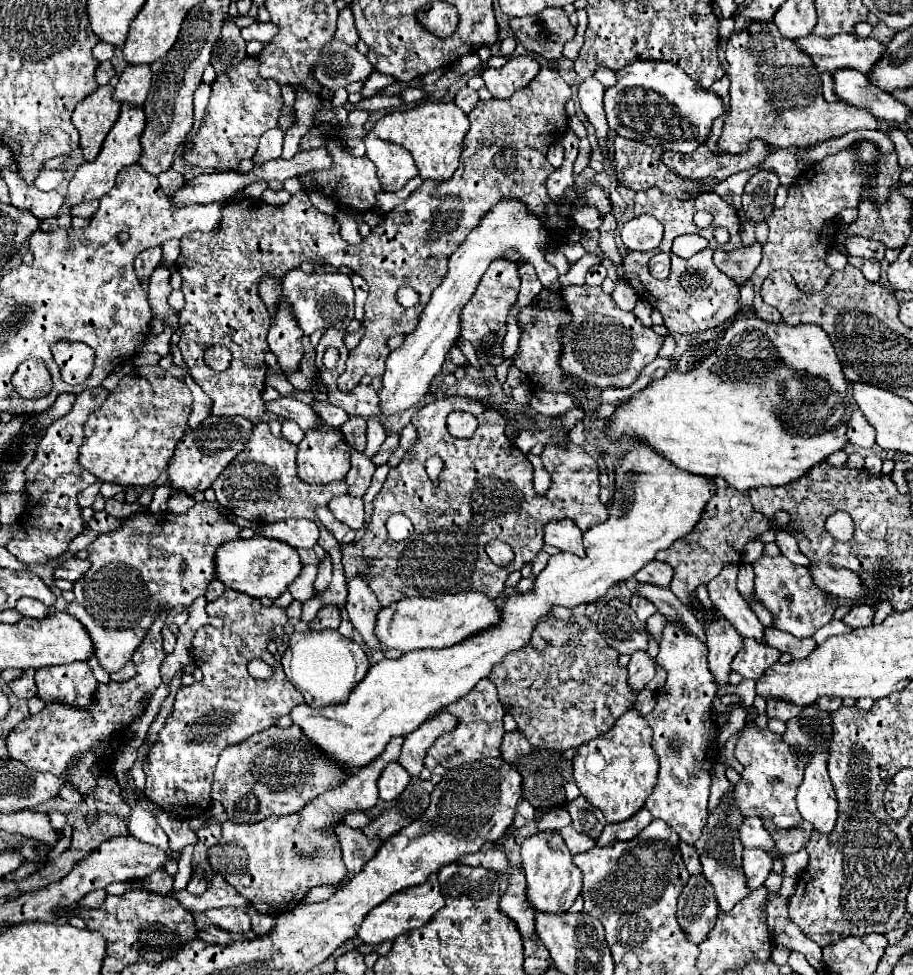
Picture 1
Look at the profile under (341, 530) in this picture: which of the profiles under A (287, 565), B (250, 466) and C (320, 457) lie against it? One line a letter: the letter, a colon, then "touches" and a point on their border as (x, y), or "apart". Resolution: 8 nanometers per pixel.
A: apart
B: touches (316, 514)
C: apart

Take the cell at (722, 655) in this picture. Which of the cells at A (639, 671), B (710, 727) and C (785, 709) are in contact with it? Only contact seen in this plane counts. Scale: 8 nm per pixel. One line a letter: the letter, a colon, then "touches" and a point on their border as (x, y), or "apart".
A: apart
B: touches (708, 665)
C: apart

